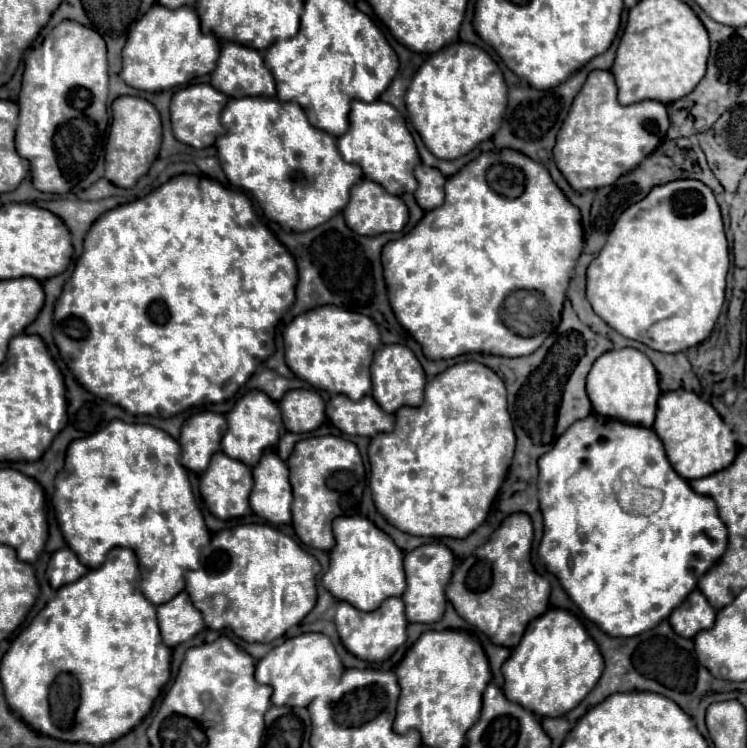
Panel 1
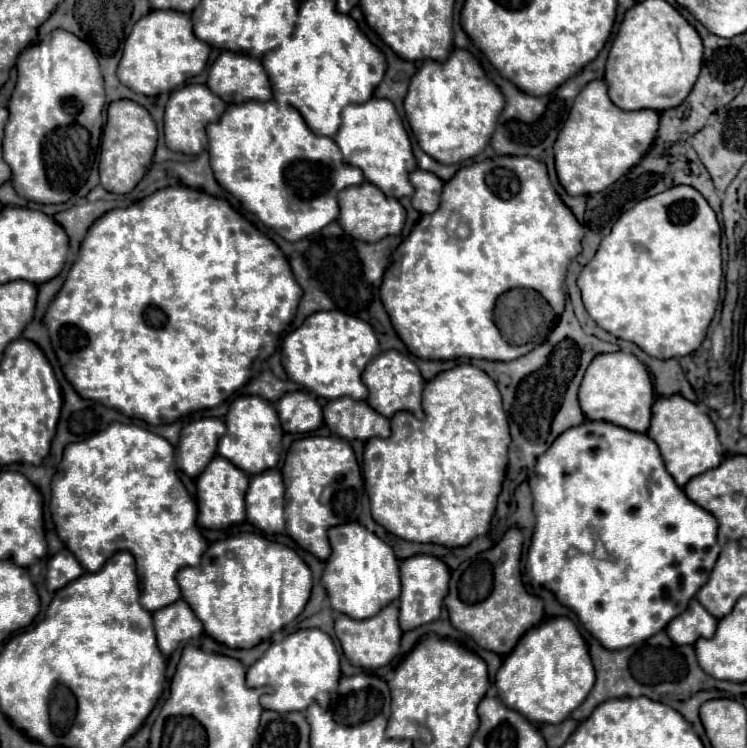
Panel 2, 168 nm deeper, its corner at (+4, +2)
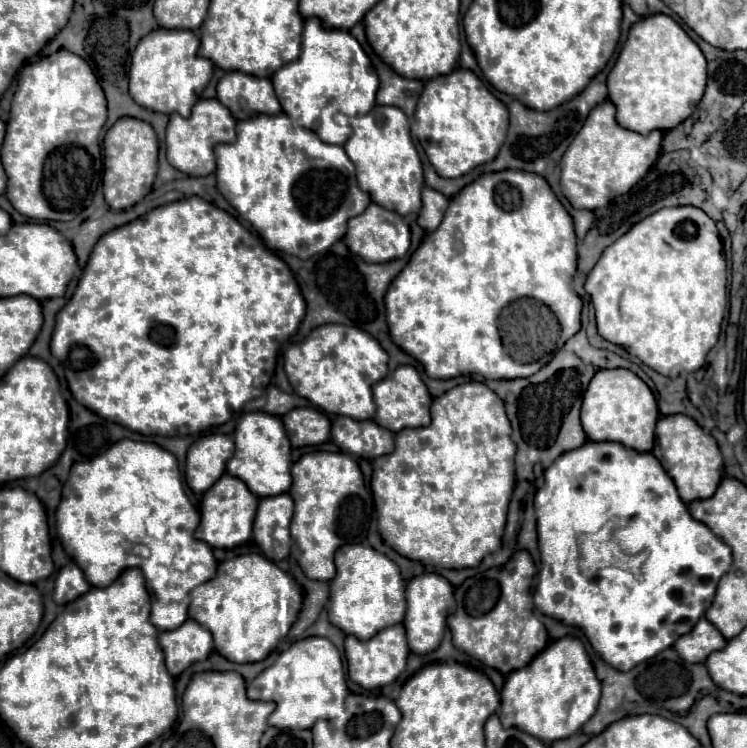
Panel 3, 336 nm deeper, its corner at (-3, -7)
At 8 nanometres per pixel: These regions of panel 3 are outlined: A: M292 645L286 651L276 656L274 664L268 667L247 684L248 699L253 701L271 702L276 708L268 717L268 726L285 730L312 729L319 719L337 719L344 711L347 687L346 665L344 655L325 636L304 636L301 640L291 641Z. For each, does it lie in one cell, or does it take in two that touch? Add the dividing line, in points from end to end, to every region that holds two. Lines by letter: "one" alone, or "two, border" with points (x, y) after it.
A: one

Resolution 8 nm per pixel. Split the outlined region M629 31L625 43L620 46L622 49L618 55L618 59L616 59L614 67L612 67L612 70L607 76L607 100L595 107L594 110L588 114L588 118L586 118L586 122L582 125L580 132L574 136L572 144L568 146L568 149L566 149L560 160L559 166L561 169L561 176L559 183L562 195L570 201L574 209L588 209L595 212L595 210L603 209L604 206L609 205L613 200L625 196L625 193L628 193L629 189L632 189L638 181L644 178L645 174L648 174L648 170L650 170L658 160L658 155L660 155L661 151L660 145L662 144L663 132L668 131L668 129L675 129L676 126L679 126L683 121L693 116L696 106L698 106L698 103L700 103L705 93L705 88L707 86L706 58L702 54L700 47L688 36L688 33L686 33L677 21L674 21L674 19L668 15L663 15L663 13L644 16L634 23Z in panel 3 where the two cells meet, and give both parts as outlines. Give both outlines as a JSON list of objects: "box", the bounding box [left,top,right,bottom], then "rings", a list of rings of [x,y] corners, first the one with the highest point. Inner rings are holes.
[{"box":[607,13,707,133],"rings":[[[663,13],[640,18],[629,31],[625,43],[620,46],[622,49],[618,59],[607,76],[607,100],[616,106],[615,119],[620,127],[636,133],[675,129],[695,114],[696,106],[702,100],[707,86],[706,58],[682,26]]]},{"box":[560,100,663,212],"rings":[[[610,100],[595,107],[560,160],[562,195],[574,209],[593,212],[603,209],[613,200],[625,196],[658,160],[663,132],[654,130],[643,134],[624,129],[618,125],[615,113],[616,106]]]}]

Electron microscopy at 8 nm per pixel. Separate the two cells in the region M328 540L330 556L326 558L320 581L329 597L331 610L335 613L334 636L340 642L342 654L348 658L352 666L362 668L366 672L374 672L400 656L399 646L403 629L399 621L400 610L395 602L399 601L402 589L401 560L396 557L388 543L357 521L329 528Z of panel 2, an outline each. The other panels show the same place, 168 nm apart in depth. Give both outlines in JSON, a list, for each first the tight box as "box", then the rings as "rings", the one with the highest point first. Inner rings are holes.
[{"box":[321,522,400,620],"rings":[[[358,522],[329,528],[330,556],[326,558],[321,586],[326,590],[333,613],[347,614],[355,620],[371,618],[400,599],[400,559],[388,543]]]},{"box":[334,603,403,672],"rings":[[[397,603],[388,604],[377,615],[364,620],[355,620],[347,614],[335,614],[334,636],[340,642],[342,654],[348,658],[352,666],[362,668],[366,672],[374,672],[400,656],[399,646],[403,629],[401,629],[399,616],[400,610]]]}]

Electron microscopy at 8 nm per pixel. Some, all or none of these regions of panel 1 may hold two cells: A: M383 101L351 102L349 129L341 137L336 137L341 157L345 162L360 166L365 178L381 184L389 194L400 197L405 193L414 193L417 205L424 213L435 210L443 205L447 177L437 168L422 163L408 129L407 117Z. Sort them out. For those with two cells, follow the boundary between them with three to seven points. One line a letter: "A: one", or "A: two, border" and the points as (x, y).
A: two, border (421, 163), (413, 170), (417, 182), (414, 193)

